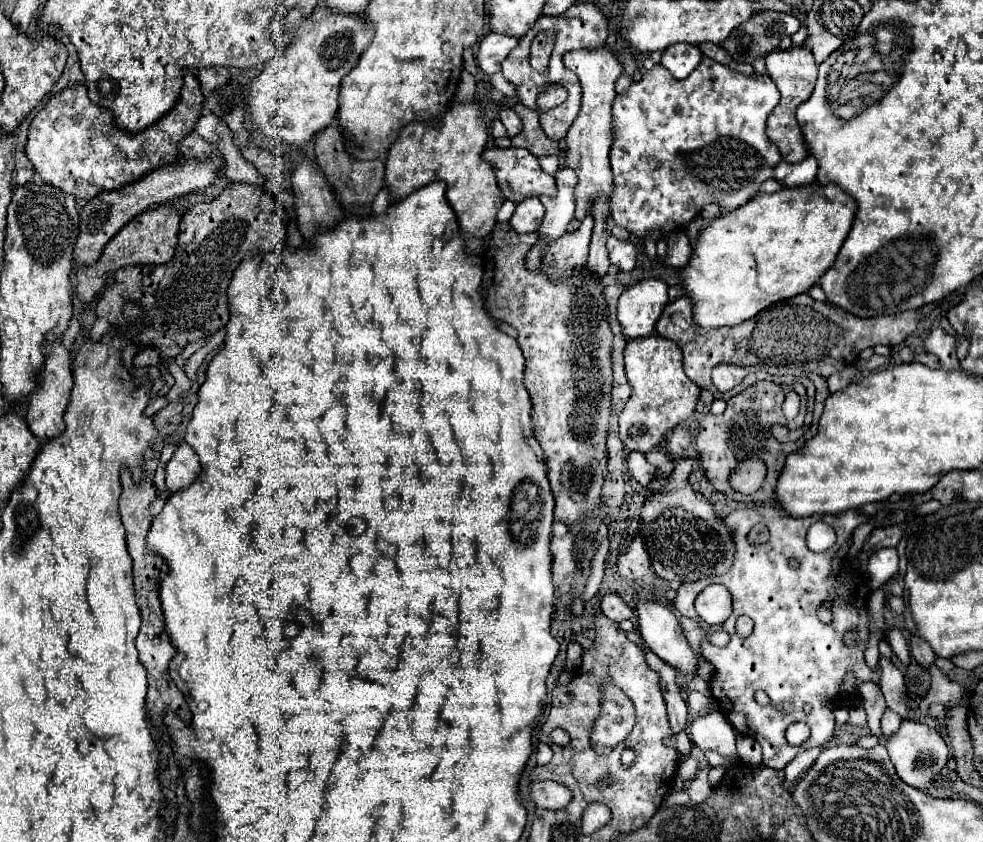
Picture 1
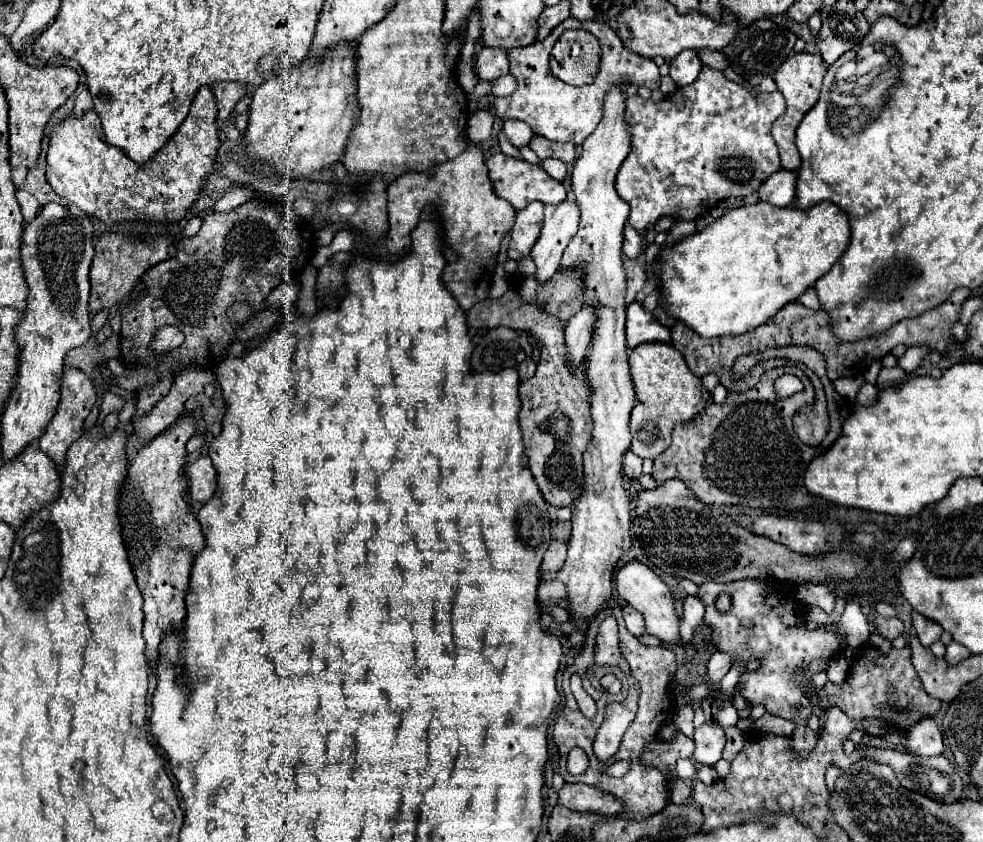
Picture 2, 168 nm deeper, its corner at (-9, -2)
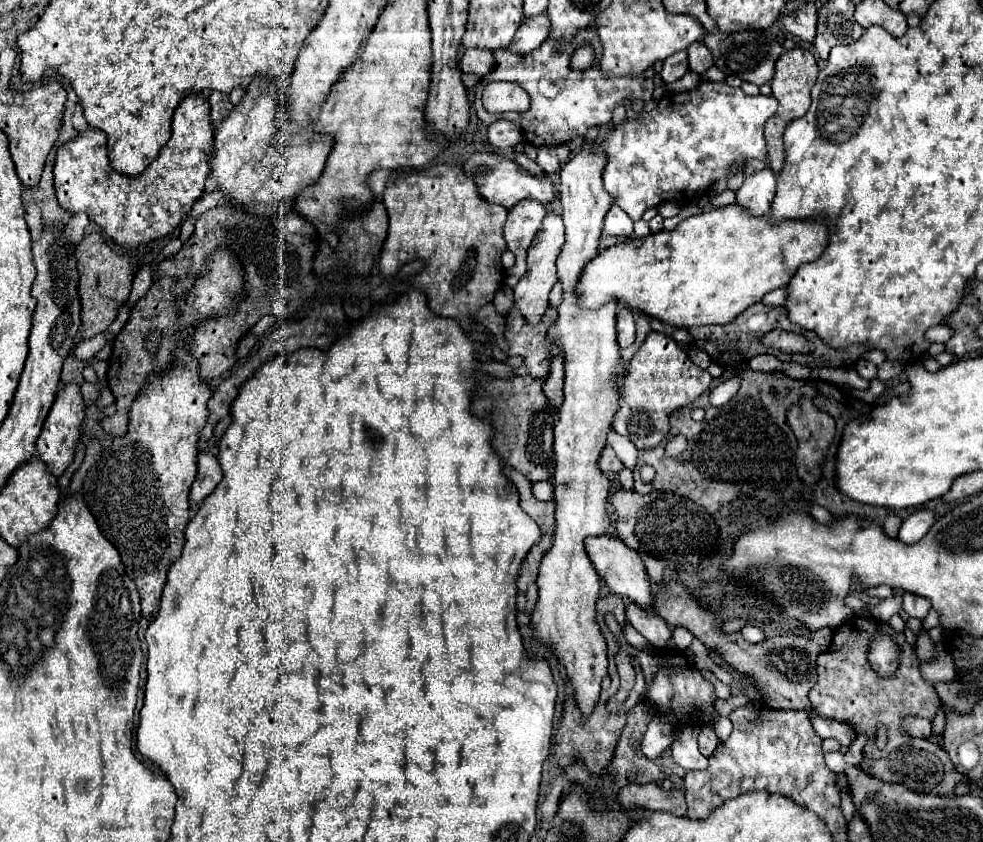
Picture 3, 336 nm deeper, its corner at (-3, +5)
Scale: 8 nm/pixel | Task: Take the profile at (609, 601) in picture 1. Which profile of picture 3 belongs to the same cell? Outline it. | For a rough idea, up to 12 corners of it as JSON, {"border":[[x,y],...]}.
{"border":[[633,602],[625,618],[653,646],[663,648],[671,636],[661,616]]}

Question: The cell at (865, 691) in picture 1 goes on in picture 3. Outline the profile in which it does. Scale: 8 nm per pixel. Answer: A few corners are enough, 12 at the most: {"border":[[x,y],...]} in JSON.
{"border":[[909,718],[903,728],[915,738],[931,736],[931,720]]}

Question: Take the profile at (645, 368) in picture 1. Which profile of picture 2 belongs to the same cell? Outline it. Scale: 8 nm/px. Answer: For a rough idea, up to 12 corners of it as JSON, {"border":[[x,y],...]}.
{"border":[[669,343],[633,349],[631,451],[655,459],[711,393]]}

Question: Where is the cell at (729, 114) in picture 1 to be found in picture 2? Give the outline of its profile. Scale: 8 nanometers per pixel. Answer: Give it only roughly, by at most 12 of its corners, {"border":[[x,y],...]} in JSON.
{"border":[[721,71],[625,101],[615,189],[637,231],[781,169],[775,93]]}

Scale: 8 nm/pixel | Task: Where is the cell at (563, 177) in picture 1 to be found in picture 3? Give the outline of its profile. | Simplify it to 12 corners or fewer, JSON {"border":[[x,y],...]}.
{"border":[[549,212],[527,250],[515,306],[537,324],[557,282],[563,216]]}

